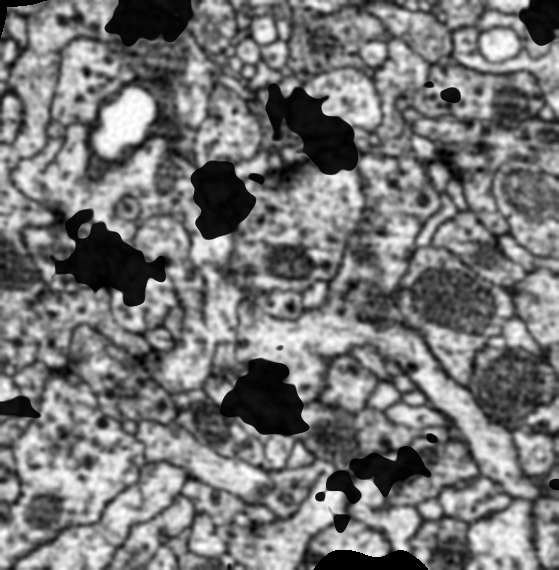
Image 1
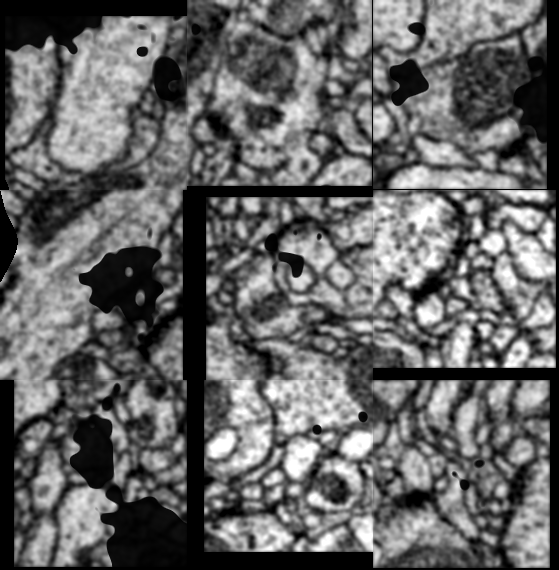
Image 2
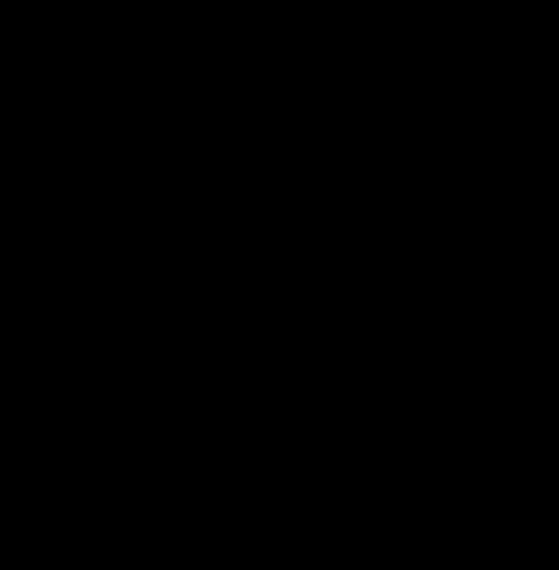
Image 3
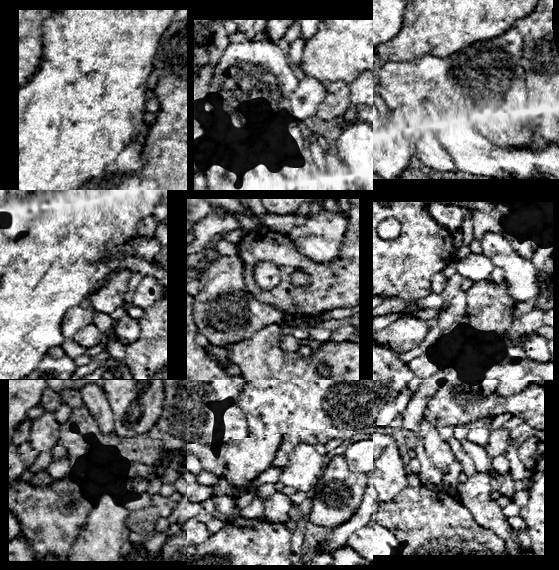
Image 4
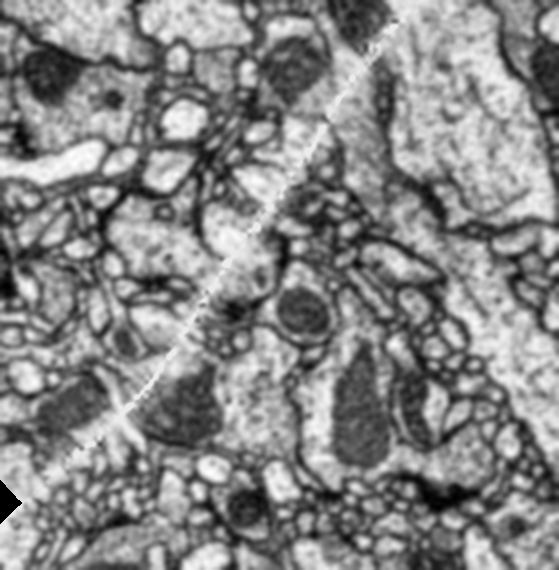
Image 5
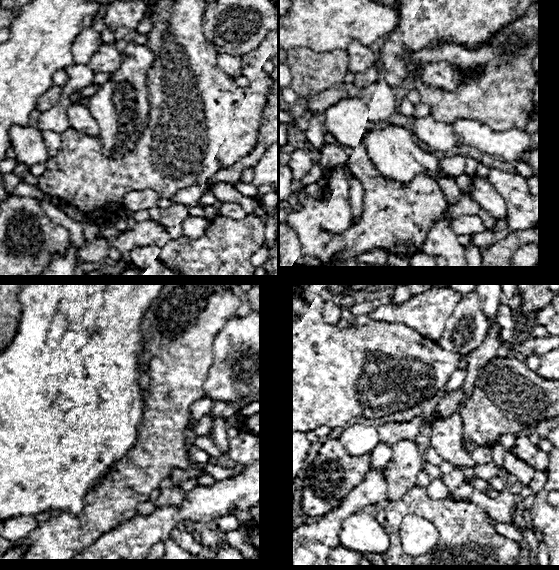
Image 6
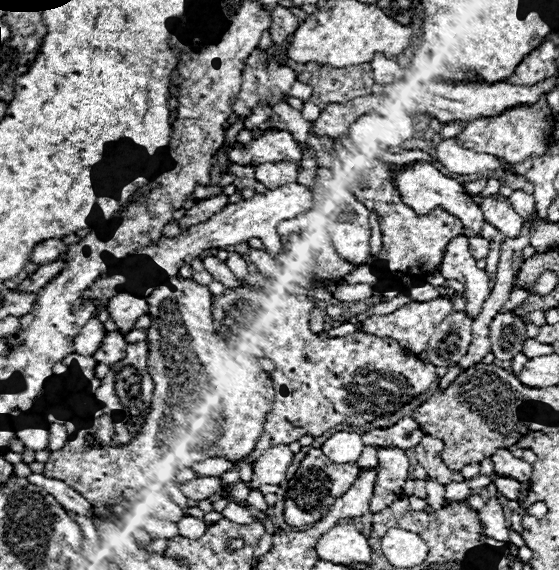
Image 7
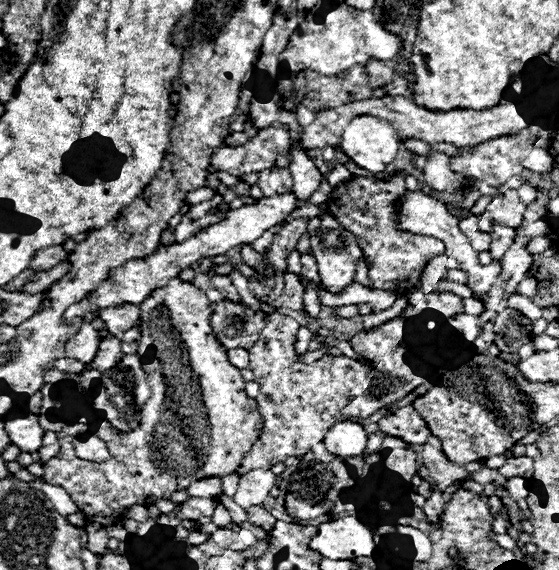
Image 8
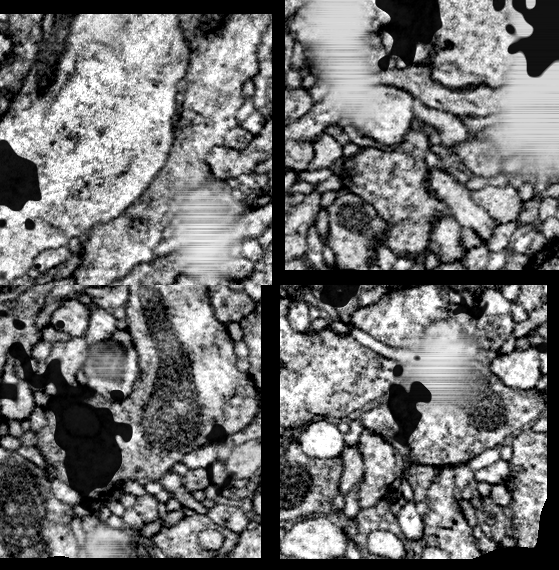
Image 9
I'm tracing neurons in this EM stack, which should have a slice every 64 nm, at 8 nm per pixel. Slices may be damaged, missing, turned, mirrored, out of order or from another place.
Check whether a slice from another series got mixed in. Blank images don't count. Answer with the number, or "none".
1

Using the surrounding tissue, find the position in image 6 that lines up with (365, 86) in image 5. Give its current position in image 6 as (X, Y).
(153, 368)

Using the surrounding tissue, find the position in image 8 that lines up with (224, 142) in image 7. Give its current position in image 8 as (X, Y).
(220, 148)

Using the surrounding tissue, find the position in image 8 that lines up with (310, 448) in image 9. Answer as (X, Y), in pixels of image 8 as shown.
(333, 446)

